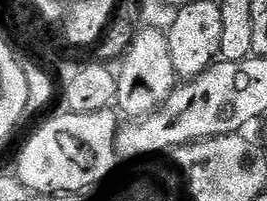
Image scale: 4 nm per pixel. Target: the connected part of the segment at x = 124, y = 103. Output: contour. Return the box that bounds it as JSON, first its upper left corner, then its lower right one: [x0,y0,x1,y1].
[115,27,177,120]

